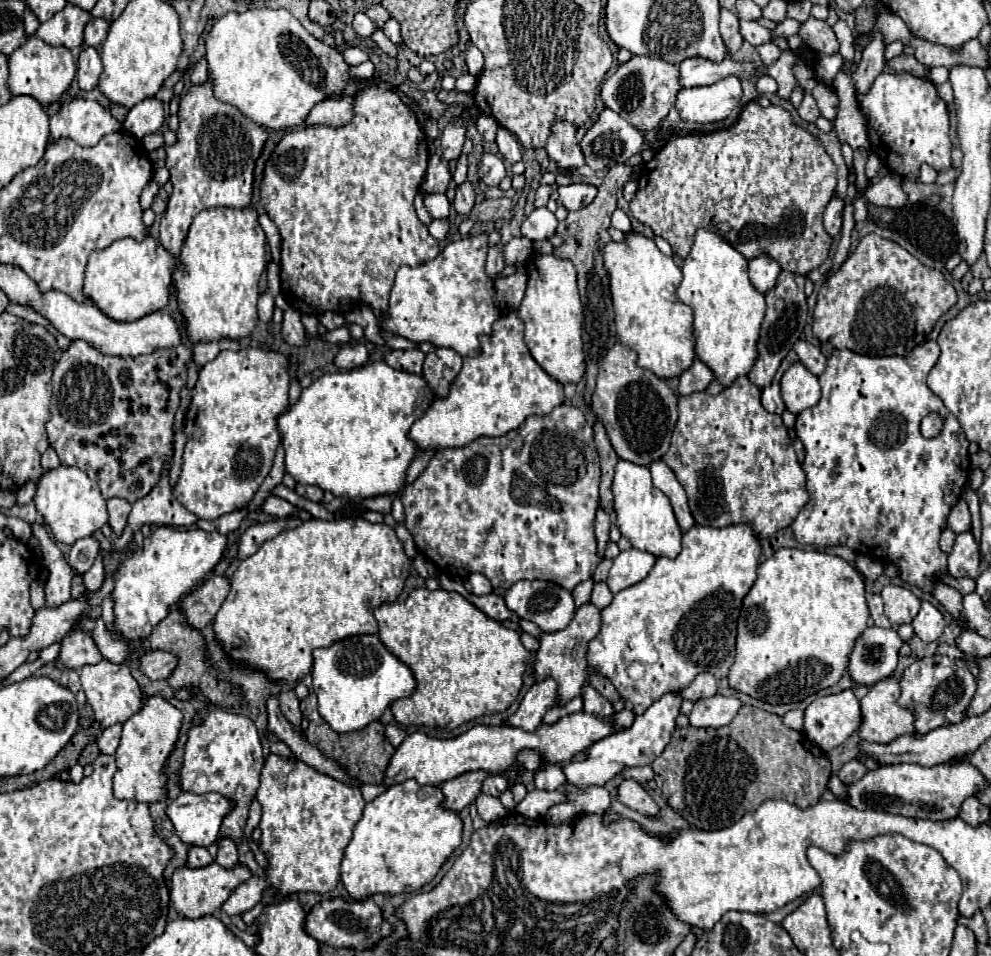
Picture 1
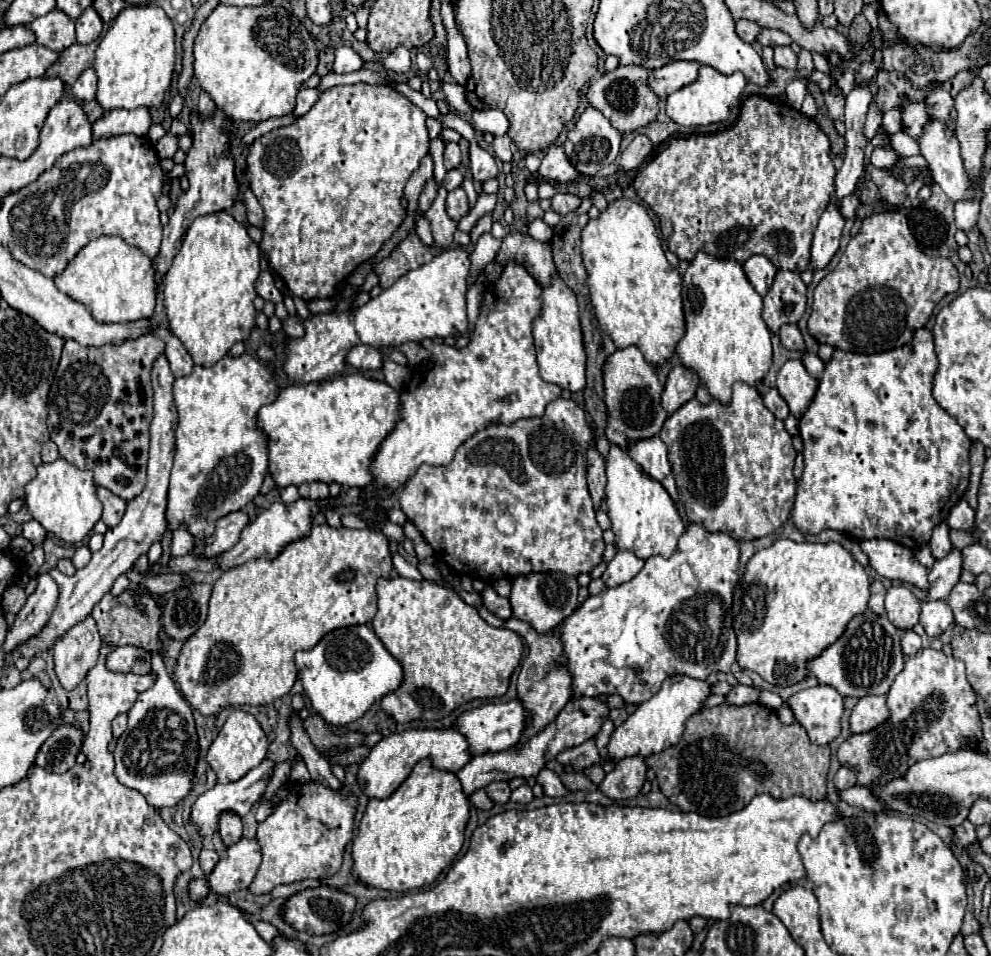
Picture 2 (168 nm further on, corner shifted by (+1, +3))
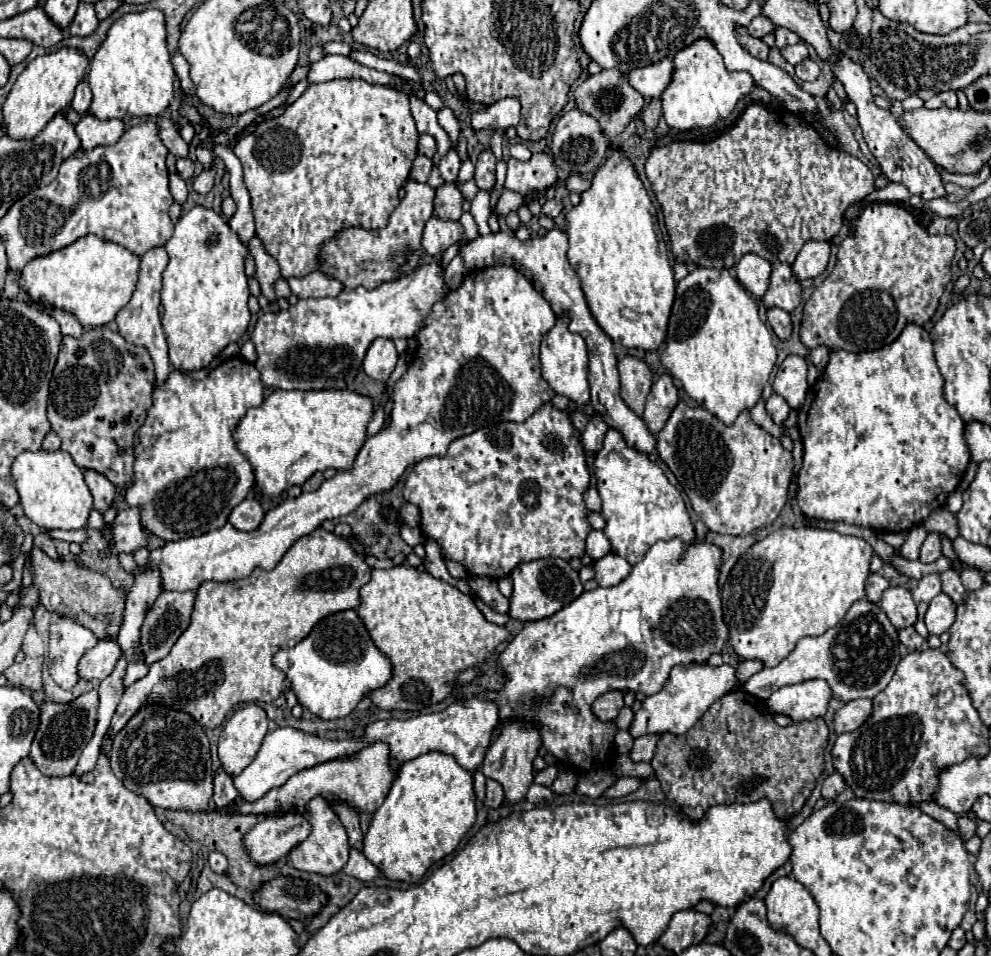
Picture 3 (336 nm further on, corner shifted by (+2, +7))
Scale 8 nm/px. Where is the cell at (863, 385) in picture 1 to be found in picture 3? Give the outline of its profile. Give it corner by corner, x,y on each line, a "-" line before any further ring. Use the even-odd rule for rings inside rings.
908,325
900,337
878,349
878,351
868,351
868,353
848,353
848,351
832,351
830,361
820,375
820,379
810,387
806,403
798,409
798,429
802,435
802,445
804,445
804,463
798,473
798,505
806,513
806,517
818,517
826,521
844,521
848,525
858,525
858,527
870,527
876,531
908,531
920,525
934,509
946,505
948,495
958,487
968,463
970,463
970,451
964,441
964,421
958,415
958,411
948,405
944,399
944,379
940,375
940,369
934,359
934,347
930,335
918,327
918,325

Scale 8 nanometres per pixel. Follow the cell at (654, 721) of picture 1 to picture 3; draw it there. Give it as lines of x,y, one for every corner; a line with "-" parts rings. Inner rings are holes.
708,663
704,665
676,665
670,673
670,681
664,685
662,691
656,695
650,695
642,701
642,707
634,715
634,723
630,727
632,737
640,737
644,733
686,733
706,711
708,707
718,701
722,695
730,693
736,685
740,685
736,677
736,667
732,665
720,665
712,667

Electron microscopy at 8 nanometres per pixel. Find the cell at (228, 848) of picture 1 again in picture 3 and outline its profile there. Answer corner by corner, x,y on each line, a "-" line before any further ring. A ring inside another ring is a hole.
220,767
214,777
214,803
218,809
226,809
230,803
234,803
240,797
238,789
232,783
232,777

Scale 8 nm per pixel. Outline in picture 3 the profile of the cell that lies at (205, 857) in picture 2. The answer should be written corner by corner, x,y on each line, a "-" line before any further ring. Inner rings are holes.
212,851
212,853
210,853
210,867
212,867
214,873
226,873
228,861
226,861
226,857
224,857
222,853

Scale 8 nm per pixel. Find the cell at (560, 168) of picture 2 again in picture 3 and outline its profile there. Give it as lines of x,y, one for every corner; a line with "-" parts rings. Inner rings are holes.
532,153
528,161
516,161
516,159
508,161
504,187
526,197
530,193
552,187
556,181
558,175
552,157
546,153

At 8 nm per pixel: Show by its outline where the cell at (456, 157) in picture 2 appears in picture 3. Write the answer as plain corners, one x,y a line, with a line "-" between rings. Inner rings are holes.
450,149
438,163
438,169
440,169
440,175
444,179
444,183
454,183
456,177
458,177
458,169
460,169
460,157
454,149

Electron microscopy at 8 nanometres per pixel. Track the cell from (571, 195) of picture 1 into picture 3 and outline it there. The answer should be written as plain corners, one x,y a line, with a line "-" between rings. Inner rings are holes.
548,199
548,201
542,205
542,213
544,213
546,217
554,219
554,217
558,217
558,215
562,213
562,203
558,203
556,199

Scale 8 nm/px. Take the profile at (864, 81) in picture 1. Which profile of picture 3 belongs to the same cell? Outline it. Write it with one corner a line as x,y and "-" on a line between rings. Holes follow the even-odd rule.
808,241
796,261
792,263
792,273
796,275
798,281
804,281
804,279
814,279
818,277
826,265
828,265
828,257
830,257
830,243
828,241

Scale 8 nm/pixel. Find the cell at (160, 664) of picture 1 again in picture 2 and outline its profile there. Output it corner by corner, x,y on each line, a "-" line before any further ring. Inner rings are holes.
119,647
113,649
107,657
107,669
117,673
149,673
151,655
141,647

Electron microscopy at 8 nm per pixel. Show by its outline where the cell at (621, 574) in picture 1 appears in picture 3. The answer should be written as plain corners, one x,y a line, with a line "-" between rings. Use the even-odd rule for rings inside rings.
608,553
606,557
602,557
594,563
594,571
596,571
594,579
598,581
600,587
612,587
630,575
632,565
624,557
620,557
616,553

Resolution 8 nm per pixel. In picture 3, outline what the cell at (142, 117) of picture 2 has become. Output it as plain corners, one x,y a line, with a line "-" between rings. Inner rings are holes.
84,115
76,123
76,135
82,141
82,149
94,149
96,145
114,145
124,133
124,121
98,121
94,115

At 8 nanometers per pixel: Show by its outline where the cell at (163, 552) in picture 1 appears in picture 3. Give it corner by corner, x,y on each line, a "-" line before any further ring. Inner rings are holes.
248,495
240,505
236,505
230,513
230,523
240,531
254,531
260,527
264,519
264,511
260,503
254,499
254,495

